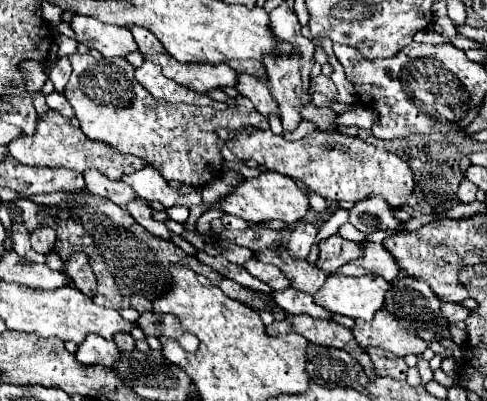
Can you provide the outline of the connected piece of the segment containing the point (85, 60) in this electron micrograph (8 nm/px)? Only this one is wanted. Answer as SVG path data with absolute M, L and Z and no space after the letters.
M74 53L70 63L74 71L64 95L90 141L102 141L118 153L140 157L166 181L178 179L192 187L208 185L222 171L220 149L224 141L214 129L226 125L226 111L152 97L134 79L134 67L124 59L94 59L92 55Z

